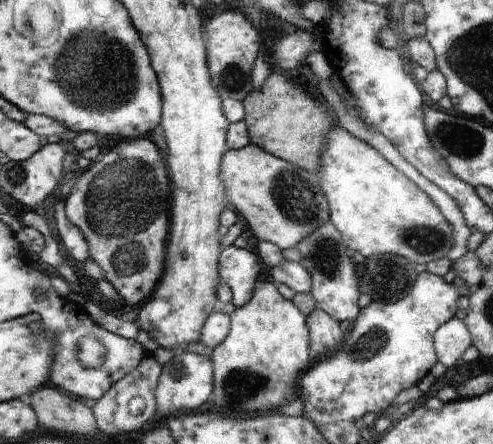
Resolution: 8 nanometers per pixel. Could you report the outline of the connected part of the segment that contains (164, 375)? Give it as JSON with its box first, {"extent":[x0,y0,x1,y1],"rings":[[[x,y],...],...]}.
{"extent":[155,349,213,418],"rings":[[[176,349],[173,357],[163,364],[155,392],[157,412],[165,418],[192,413],[202,406],[213,389],[213,362],[205,355]]]}

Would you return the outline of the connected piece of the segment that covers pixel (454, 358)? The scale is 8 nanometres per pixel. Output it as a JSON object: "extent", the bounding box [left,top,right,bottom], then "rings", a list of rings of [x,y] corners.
{"extent":[434,317,473,368],"rings":[[[454,317],[438,328],[434,344],[439,361],[448,368],[461,360],[464,351],[473,344],[473,338],[464,320]]]}

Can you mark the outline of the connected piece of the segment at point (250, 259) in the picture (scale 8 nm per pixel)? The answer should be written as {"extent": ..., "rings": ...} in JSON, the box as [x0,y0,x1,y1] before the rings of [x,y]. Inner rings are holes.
{"extent":[220,245,260,306],"rings":[[[234,245],[222,249],[220,275],[222,280],[229,284],[234,306],[245,305],[252,298],[258,272],[260,264],[254,251],[238,250]]]}

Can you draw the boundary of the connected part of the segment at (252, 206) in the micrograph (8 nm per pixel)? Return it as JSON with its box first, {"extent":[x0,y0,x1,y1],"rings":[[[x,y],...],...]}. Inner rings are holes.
{"extent":[221,142,330,250],"rings":[[[252,142],[225,152],[221,160],[221,179],[225,187],[225,204],[245,220],[244,225],[249,227],[258,241],[273,242],[281,250],[298,246],[306,235],[330,221],[328,197],[322,192],[318,172],[282,160]]]}

